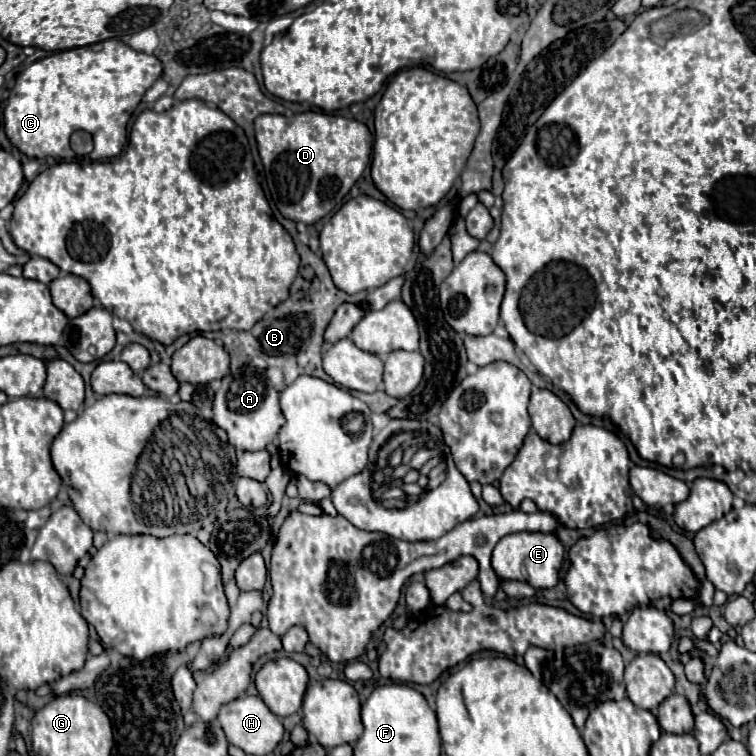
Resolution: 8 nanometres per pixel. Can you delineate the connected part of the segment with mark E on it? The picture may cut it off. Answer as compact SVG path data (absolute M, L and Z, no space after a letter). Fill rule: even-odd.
M513 533L503 537L493 549L493 569L501 581L523 581L537 589L549 589L559 581L559 567L563 561L563 547L555 535L549 533Z

